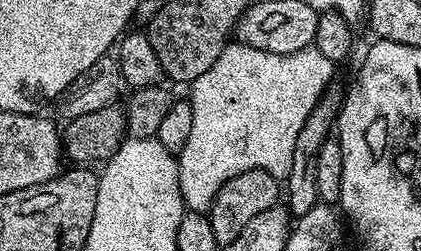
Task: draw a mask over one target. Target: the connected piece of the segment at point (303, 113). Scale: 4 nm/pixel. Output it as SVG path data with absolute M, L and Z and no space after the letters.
M237 40L226 45L220 56L216 56L216 64L212 64L212 68L208 68L208 72L204 72L204 76L200 76L189 87L192 133L177 155L183 207L190 212L209 211L220 188L224 188L232 176L240 176L240 172L263 170L274 178L284 180L292 168L296 136L300 136L300 128L304 128L312 108L316 108L322 95L333 83L330 81L334 78L334 70L335 63L330 62L328 56L320 56L320 52L313 48L277 54L257 50Z

